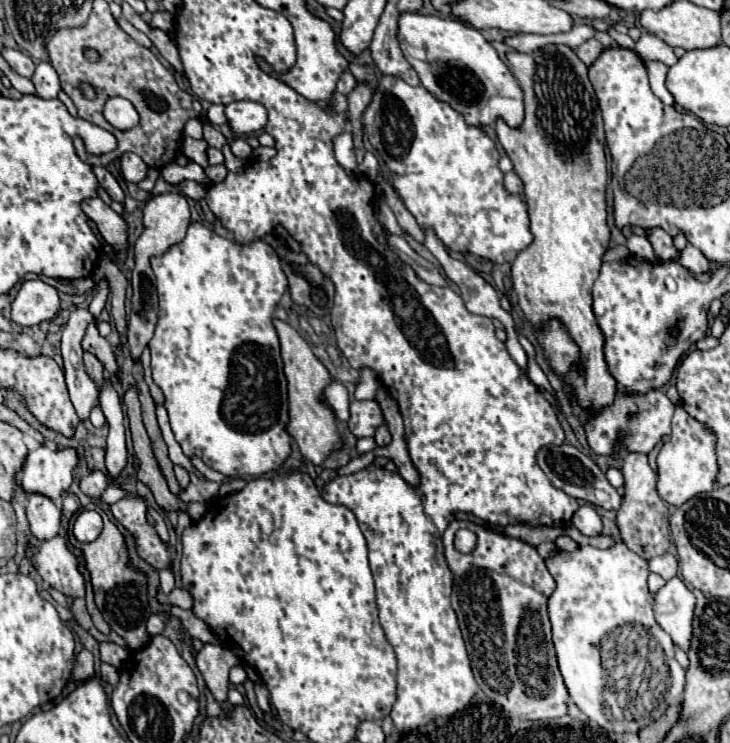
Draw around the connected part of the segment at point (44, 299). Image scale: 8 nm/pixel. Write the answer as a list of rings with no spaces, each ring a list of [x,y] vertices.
[[[25,280],[11,304],[11,320],[21,326],[37,326],[59,312],[59,292],[43,280]]]

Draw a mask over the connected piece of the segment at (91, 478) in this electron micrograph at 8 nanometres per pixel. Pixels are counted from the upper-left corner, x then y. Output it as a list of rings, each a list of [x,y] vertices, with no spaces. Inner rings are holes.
[[[93,472],[93,474],[81,478],[81,490],[83,490],[83,494],[87,494],[91,498],[99,498],[101,492],[105,492],[105,488],[107,488],[107,478],[103,472]]]

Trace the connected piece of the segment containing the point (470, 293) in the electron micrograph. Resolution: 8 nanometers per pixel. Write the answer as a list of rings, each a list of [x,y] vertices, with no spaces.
[[[431,230],[425,232],[425,248],[441,262],[441,266],[443,266],[447,278],[453,280],[453,282],[459,286],[461,298],[463,298],[463,302],[465,302],[465,306],[467,306],[469,312],[479,314],[479,316],[487,316],[487,318],[497,318],[497,320],[505,326],[505,332],[507,332],[505,346],[507,346],[507,350],[509,350],[509,354],[511,354],[511,358],[515,360],[515,364],[527,374],[527,354],[525,354],[525,350],[523,350],[523,346],[521,346],[521,342],[519,342],[519,336],[517,336],[517,332],[515,332],[513,318],[511,318],[511,314],[509,314],[507,310],[503,310],[503,306],[501,306],[501,302],[499,302],[499,296],[497,296],[495,288],[493,288],[489,282],[485,282],[485,280],[483,280],[475,270],[471,270],[467,264],[463,264],[463,262],[451,258],[451,256],[445,252],[445,246],[437,240],[437,236],[435,236]]]

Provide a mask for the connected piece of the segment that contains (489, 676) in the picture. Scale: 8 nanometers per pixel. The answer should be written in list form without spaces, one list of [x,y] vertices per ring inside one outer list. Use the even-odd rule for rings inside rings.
[[[453,520],[443,534],[443,544],[447,564],[455,576],[451,604],[457,612],[471,668],[483,694],[513,718],[547,720],[565,716],[569,692],[557,666],[547,618],[547,598],[555,590],[555,580],[543,558],[530,544],[493,534],[469,520]],[[461,528],[471,528],[477,534],[476,548],[469,554],[453,546],[455,532]]]

